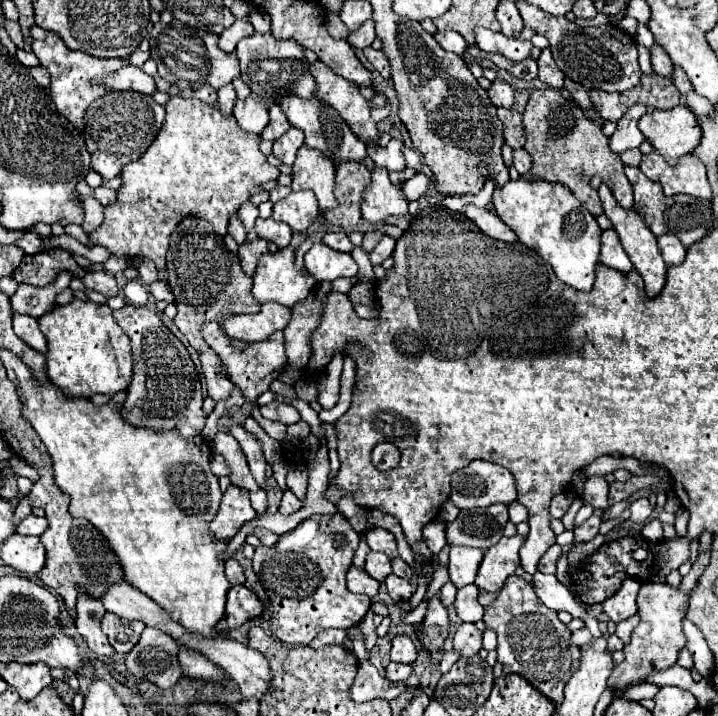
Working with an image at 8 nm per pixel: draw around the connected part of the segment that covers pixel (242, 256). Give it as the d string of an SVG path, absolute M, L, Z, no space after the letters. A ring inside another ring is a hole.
M253 240L253 242L245 242L239 246L239 260L241 260L241 268L245 274L253 276L259 264L259 256L263 256L265 252L269 252L269 244L267 240Z

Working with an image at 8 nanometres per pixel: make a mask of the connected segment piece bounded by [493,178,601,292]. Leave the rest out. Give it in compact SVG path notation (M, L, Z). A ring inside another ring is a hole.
M509 180L503 188L493 192L493 204L499 218L517 234L519 242L545 258L559 280L581 292L589 292L593 288L595 266L599 264L601 250L601 228L567 188L561 184L547 184L543 180Z

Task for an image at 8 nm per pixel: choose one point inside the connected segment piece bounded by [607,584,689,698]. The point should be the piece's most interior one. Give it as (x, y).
(656, 641)

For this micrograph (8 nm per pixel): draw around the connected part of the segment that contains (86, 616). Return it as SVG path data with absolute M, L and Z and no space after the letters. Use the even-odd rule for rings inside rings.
M77 588L77 592L79 592L79 598L77 598L77 618L75 618L75 624L77 624L79 634L87 640L89 648L95 654L111 656L115 650L113 650L113 646L109 644L107 636L103 634L103 630L99 626L103 614L105 614L105 608L103 608L101 600L89 596L89 592L85 592L83 588Z

